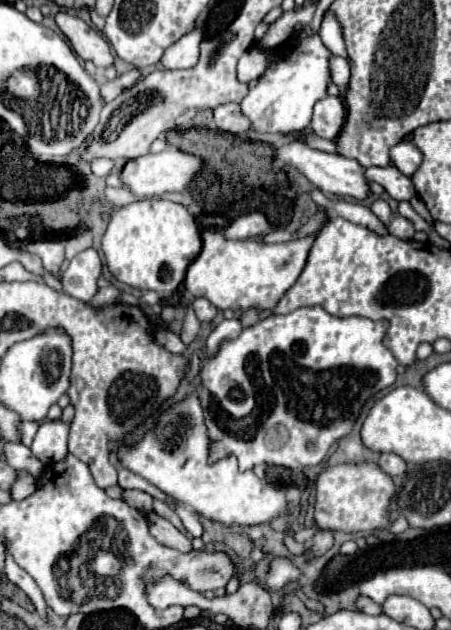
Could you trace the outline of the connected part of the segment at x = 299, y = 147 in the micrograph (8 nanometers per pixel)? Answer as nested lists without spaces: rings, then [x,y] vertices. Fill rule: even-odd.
[[[298,141],[278,147],[276,159],[284,165],[292,165],[298,171],[302,171],[324,193],[332,193],[332,195],[340,195],[340,197],[354,197],[358,201],[364,201],[366,197],[372,195],[370,181],[364,175],[364,167],[360,167],[360,163],[356,163],[356,159],[348,159],[344,155],[334,155],[334,153],[326,153],[326,151],[318,151],[318,149],[310,149],[306,143],[298,143]]]

